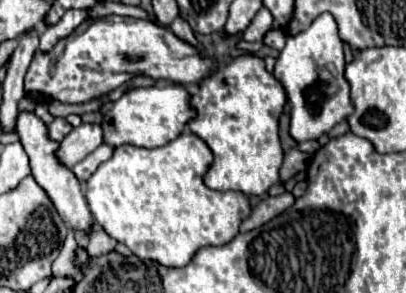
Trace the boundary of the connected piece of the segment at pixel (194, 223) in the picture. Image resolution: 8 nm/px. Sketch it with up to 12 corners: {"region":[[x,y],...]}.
{"region":[[190,131],[114,147],[86,183],[94,221],[142,259],[188,265],[252,211],[206,187]]}

